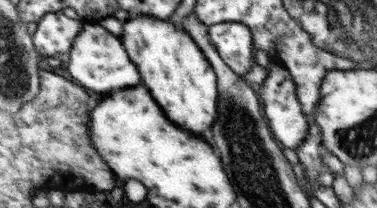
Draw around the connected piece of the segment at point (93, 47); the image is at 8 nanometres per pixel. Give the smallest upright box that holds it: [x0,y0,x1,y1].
[67,21,140,93]

